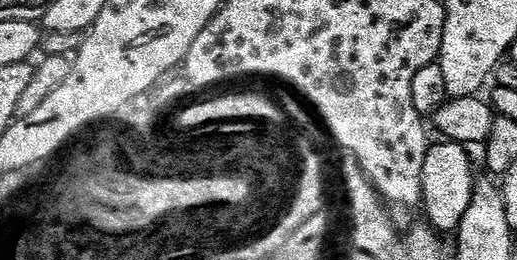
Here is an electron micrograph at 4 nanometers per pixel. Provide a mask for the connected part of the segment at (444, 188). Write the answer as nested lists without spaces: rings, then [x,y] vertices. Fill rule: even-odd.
[[[446,139],[432,144],[425,155],[425,167],[421,171],[421,187],[423,188],[422,212],[427,212],[426,224],[440,235],[454,234],[458,230],[461,219],[465,219],[465,211],[469,211],[469,203],[475,194],[477,176],[471,170],[471,157],[466,148]]]

